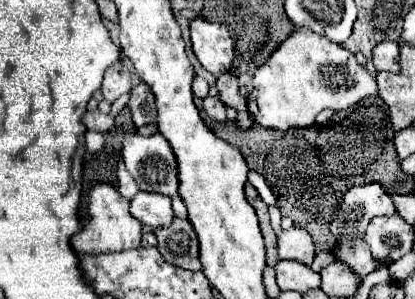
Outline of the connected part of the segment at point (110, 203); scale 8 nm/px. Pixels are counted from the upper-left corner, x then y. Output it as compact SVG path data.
M95 183L89 191L87 223L71 237L75 253L111 253L141 247L141 223L129 213L129 201L109 183Z

